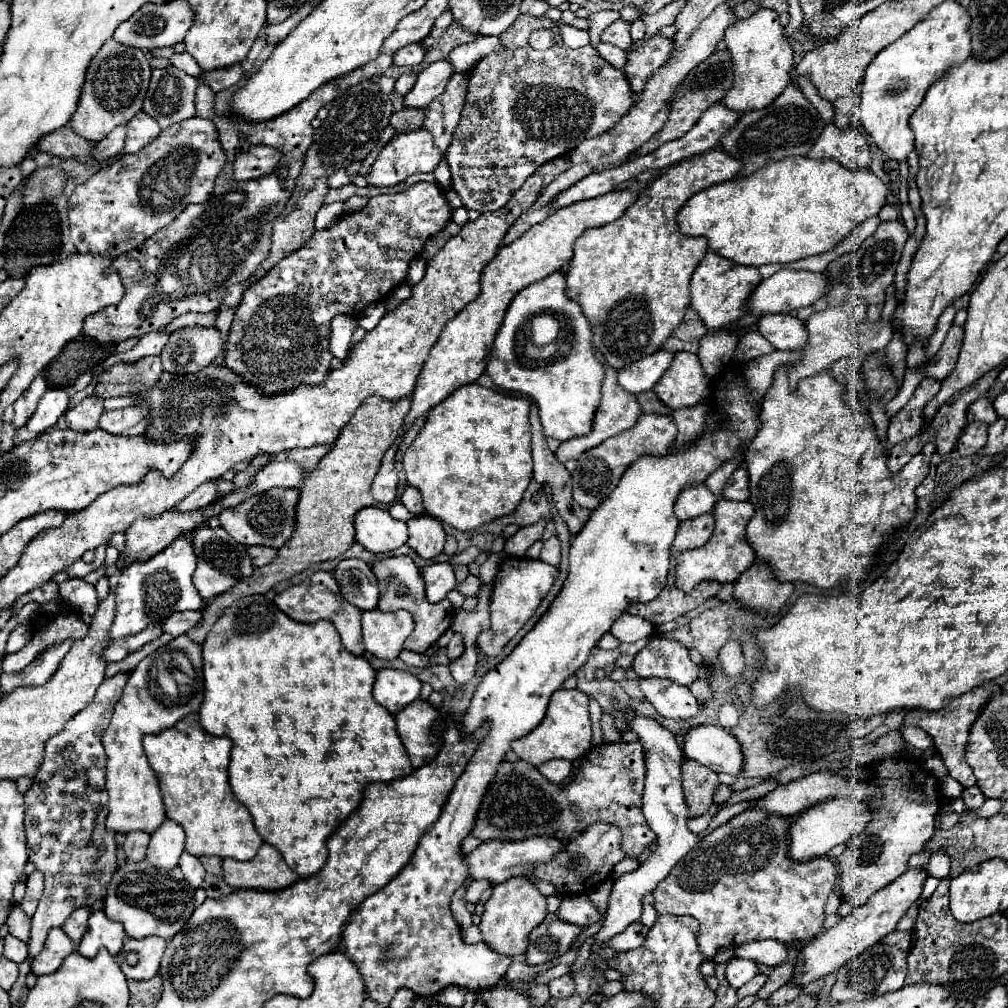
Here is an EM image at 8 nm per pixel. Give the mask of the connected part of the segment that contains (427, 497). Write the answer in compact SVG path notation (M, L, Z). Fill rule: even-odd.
M468 384L450 394L442 404L430 410L426 424L404 454L404 472L408 486L420 490L428 516L456 528L474 530L496 518L508 516L520 504L532 480L532 452L530 452L530 402L514 398L480 384Z

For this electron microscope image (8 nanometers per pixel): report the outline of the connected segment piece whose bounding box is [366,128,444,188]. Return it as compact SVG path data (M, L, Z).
M420 128L414 132L406 132L406 136L398 136L398 140L390 140L378 154L372 172L366 176L366 180L370 182L370 186L376 188L396 186L416 172L434 172L442 160L444 160L444 152L434 146L432 134L426 128Z

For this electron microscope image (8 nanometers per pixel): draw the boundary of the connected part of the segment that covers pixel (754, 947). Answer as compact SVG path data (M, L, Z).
M760 940L760 942L746 942L734 948L736 958L750 958L758 964L766 966L780 966L786 960L786 946L778 944L778 940Z

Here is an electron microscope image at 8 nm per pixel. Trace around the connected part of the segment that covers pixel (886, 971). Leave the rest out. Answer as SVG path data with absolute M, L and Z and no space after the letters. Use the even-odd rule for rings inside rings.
M880 942L870 946L866 952L862 952L860 956L856 956L852 962L844 964L838 970L838 980L830 992L832 1000L834 1002L868 1000L868 998L876 998L886 992L894 992L894 990L902 988L904 978L906 978L906 956L908 956L908 952L904 952L896 946L888 946L888 944L880 944Z

